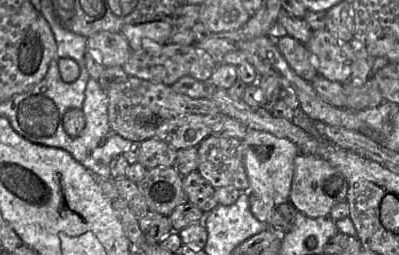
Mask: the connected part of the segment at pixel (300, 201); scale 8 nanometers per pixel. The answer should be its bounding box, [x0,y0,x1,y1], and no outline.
[289,155,347,218]

